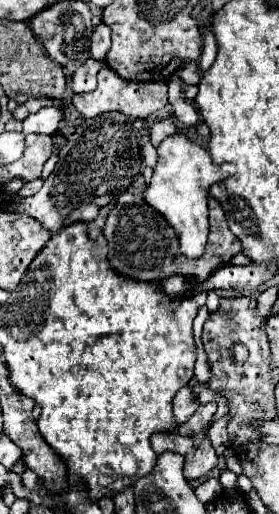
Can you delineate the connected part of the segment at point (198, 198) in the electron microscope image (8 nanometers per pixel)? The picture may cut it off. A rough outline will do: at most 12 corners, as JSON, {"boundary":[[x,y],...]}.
{"boundary":[[182,132],[164,138],[144,200],[198,258],[208,188],[236,172]]}

